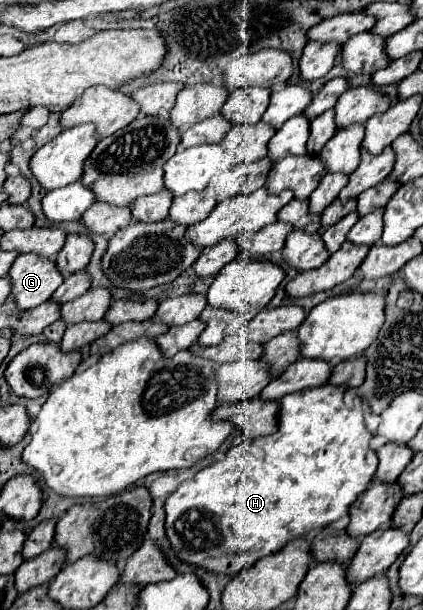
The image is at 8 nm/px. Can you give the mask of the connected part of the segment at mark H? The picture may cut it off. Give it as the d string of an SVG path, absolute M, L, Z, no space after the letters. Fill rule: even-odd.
M333 385L285 395L279 401L277 433L253 439L251 443L233 445L223 461L213 463L183 481L165 501L165 533L177 559L217 575L233 577L255 565L261 557L281 551L289 541L345 517L351 503L355 503L357 495L363 493L373 479L377 455L369 449L373 433L365 427L361 399L355 397L353 405L347 407L343 395L345 389Z

